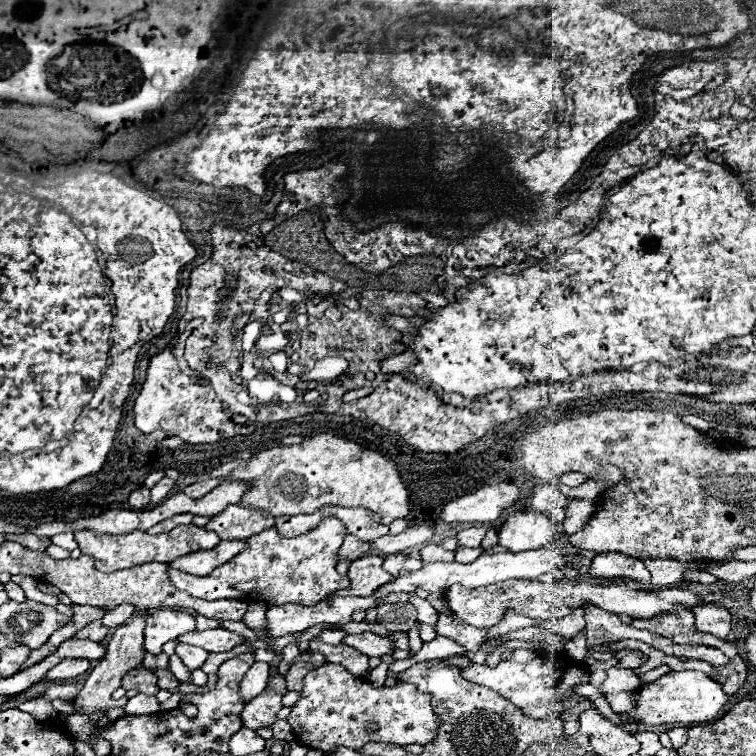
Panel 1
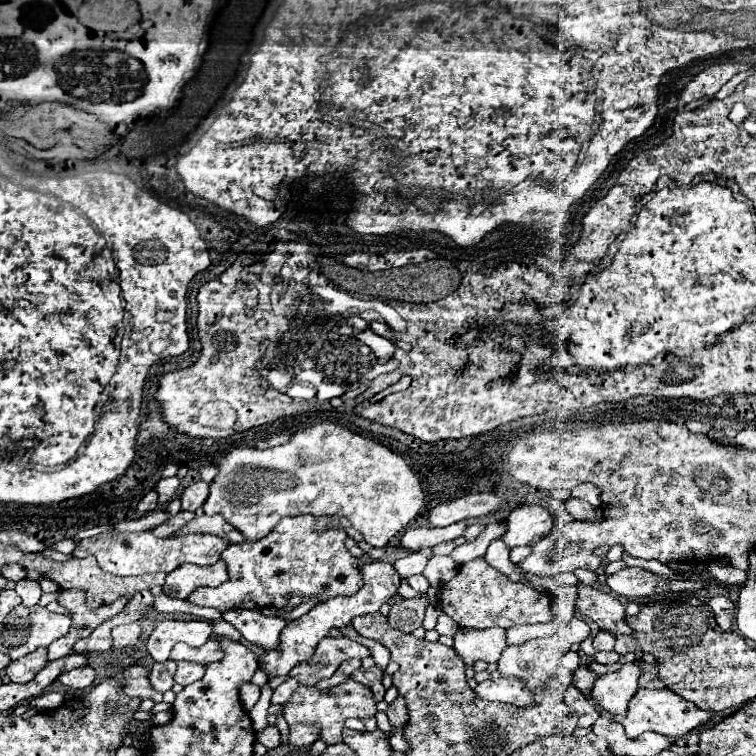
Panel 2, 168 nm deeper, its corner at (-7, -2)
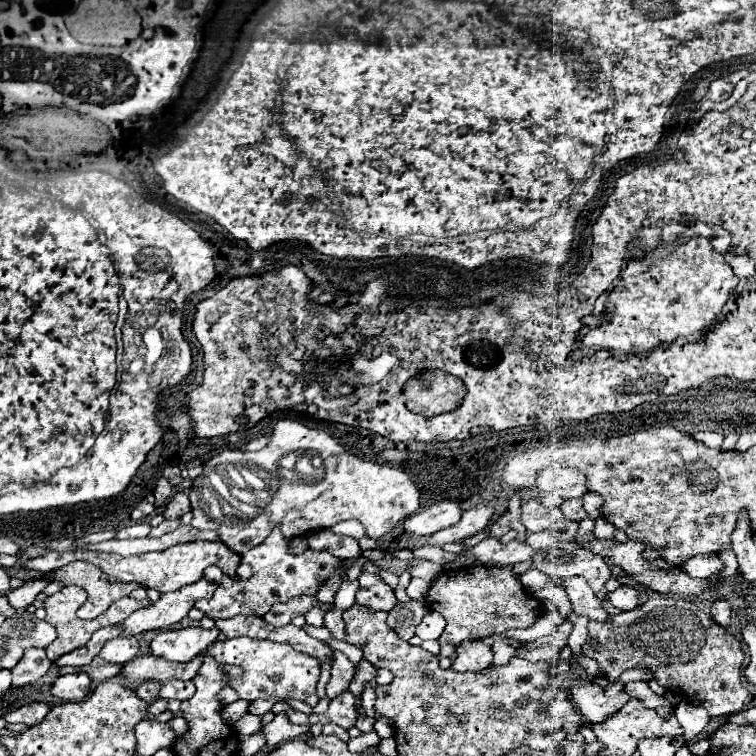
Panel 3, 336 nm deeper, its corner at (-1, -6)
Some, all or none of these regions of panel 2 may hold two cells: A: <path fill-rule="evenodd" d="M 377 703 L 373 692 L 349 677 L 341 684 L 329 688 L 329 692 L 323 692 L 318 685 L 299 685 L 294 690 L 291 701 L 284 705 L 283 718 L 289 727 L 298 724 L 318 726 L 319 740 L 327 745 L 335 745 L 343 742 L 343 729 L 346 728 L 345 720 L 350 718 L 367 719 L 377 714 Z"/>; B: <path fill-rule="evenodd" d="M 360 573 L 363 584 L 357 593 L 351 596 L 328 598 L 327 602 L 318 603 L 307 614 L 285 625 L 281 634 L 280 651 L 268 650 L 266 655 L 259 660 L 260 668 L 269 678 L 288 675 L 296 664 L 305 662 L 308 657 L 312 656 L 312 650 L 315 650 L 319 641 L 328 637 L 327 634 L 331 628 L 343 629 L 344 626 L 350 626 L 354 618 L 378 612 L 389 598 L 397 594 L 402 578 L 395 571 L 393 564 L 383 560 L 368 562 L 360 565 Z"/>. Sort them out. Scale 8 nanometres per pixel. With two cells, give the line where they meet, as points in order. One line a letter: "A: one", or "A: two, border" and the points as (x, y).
A: one
B: one

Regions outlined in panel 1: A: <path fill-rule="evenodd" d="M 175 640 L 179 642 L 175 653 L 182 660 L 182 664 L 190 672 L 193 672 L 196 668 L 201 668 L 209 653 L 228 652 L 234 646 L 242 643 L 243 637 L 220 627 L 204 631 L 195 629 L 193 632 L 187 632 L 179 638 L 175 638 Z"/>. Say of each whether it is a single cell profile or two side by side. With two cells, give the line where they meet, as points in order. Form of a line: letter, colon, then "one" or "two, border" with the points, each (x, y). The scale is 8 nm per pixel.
A: two, border (179, 643), (199, 646), (209, 652)

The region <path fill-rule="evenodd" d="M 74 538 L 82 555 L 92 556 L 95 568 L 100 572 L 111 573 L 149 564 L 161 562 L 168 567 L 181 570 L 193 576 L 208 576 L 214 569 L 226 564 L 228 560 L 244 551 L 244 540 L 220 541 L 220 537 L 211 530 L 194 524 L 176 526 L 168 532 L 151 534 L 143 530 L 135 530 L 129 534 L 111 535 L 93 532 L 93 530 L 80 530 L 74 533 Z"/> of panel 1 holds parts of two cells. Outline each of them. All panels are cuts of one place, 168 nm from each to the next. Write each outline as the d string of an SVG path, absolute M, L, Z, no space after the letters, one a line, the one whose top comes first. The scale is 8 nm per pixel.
M192 523L176 526L173 530L155 535L143 530L135 530L129 534L111 535L85 529L75 532L74 538L78 544L77 548L82 551L81 554L92 556L95 568L104 573L117 572L117 570L125 570L152 562L168 565L171 560L176 560L176 558L192 552L210 550L221 542L215 532L211 532L205 527L194 526Z
M244 540L221 541L215 548L186 554L171 560L167 566L193 576L204 577L244 551L244 548Z

